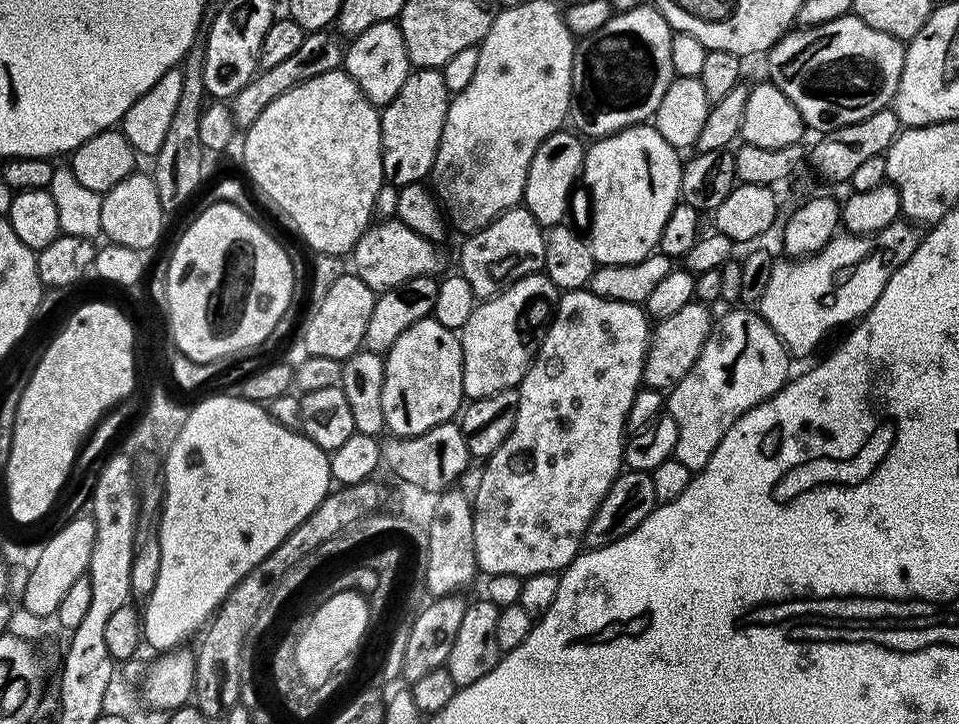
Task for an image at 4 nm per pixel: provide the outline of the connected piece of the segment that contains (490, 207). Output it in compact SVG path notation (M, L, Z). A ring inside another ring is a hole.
M536 2L495 13L486 34L475 44L478 63L470 77L470 86L449 103L440 149L430 169L431 191L451 227L453 224L456 230L474 228L519 197L526 162L530 162L534 146L557 131L564 115L569 115L572 46L573 41L564 35L555 15Z

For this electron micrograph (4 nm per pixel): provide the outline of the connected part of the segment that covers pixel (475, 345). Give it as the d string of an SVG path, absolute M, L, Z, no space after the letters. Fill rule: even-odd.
M532 266L516 277L507 286L501 287L494 296L481 299L459 329L462 346L462 386L469 401L498 394L507 388L516 388L528 372L534 355L533 345L528 345L528 336L520 325L520 319L531 300L548 300L558 290L544 275L544 269Z

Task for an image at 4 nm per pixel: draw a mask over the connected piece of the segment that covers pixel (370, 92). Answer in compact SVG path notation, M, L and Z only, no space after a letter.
M392 22L375 24L370 26L370 30L362 30L362 34L351 37L344 53L342 68L360 87L362 94L370 102L370 106L374 106L376 113L387 112L404 93L410 75L404 38L398 31L397 25Z

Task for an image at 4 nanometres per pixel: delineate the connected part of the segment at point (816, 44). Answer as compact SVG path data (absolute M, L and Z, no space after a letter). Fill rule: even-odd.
M851 14L827 19L826 22L818 22L817 25L798 25L797 23L789 23L780 29L780 33L772 37L772 41L763 49L764 55L764 72L767 83L775 86L782 95L787 104L794 110L796 115L796 123L801 129L809 128L812 134L829 132L835 128L841 128L847 124L858 122L862 118L866 118L870 114L881 111L887 105L890 94L894 90L894 82L898 78L898 70L900 69L900 49L901 45L895 39L881 32L870 30L859 18Z

